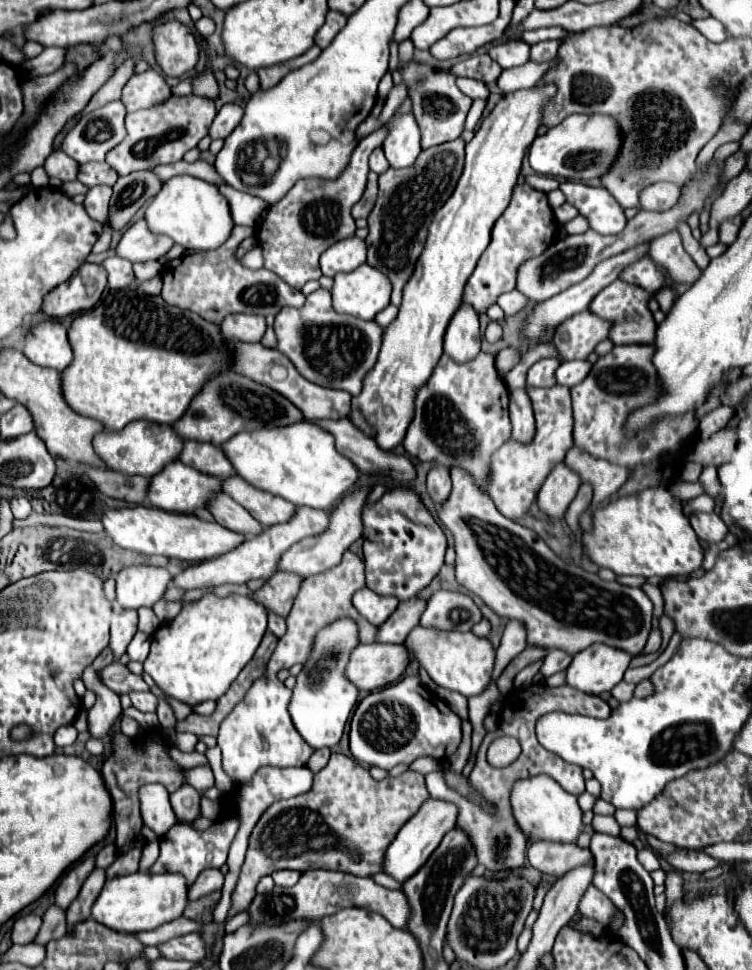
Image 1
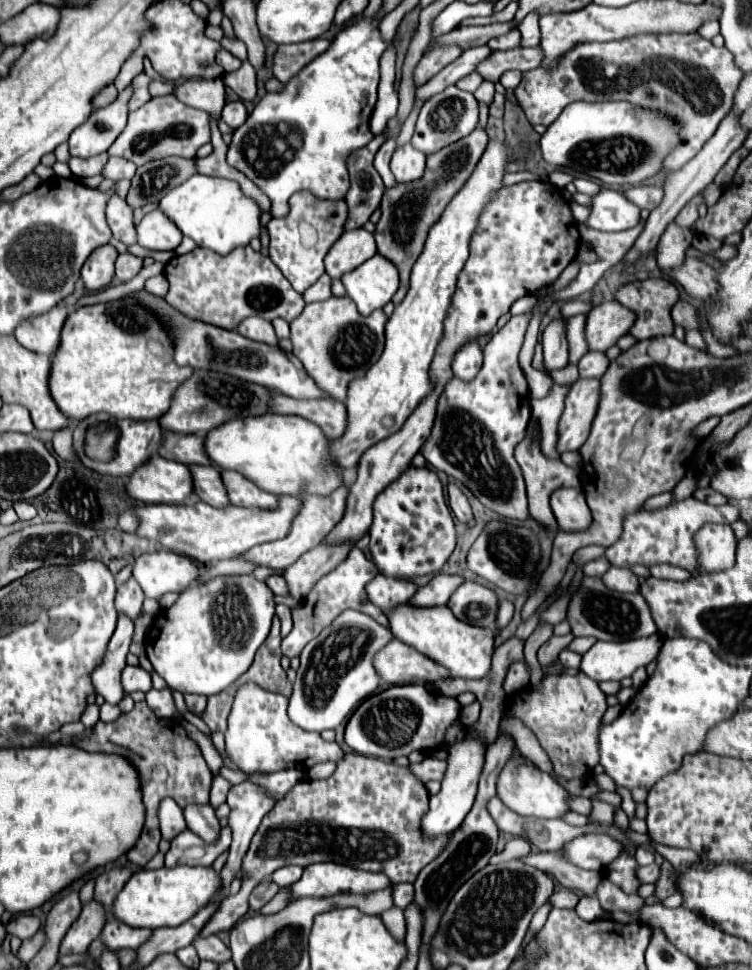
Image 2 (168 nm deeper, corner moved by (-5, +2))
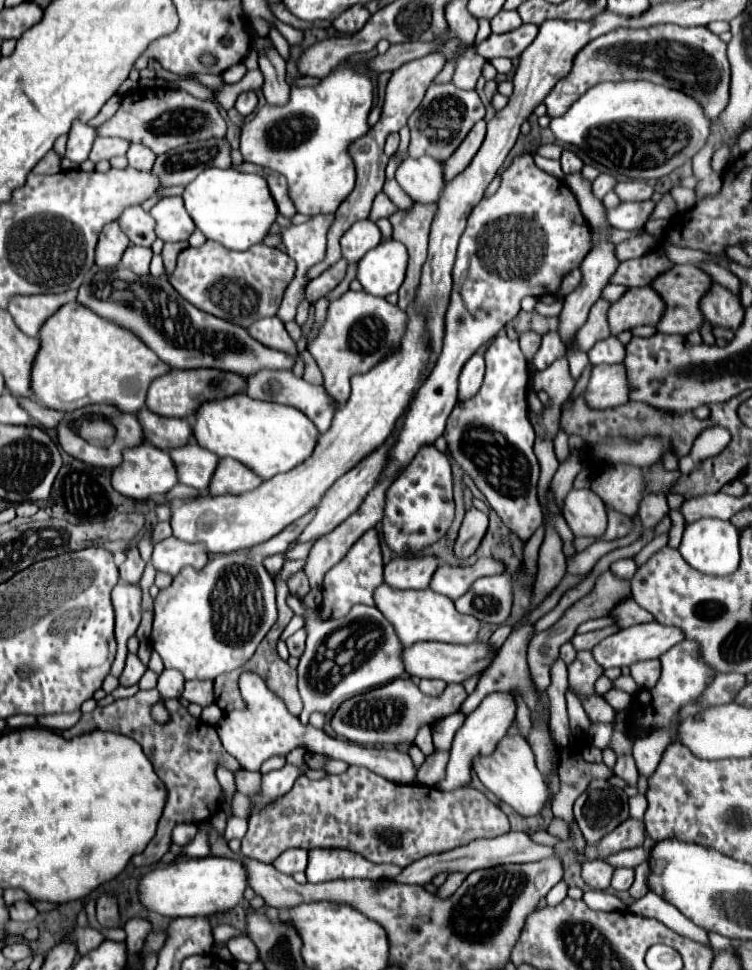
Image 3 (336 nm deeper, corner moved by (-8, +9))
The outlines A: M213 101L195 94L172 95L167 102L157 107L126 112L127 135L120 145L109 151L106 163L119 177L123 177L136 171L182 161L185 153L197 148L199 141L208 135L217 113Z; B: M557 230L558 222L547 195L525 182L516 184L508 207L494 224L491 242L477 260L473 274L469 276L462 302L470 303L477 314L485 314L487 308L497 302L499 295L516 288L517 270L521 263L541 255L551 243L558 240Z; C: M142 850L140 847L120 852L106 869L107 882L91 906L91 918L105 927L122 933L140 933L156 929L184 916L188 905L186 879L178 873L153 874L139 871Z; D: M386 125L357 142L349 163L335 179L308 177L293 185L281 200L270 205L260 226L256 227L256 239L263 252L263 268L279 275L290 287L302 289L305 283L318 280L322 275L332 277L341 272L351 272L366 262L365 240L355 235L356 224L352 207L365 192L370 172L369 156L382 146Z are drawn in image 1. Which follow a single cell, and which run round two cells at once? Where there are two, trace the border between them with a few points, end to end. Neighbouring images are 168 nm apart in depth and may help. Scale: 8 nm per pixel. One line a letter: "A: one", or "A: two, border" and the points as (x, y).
A: one
B: one
C: two, border (138, 871), (122, 875), (107, 880)
D: two, border (355, 236), (348, 236), (335, 242), (319, 256), (319, 268), (322, 274)

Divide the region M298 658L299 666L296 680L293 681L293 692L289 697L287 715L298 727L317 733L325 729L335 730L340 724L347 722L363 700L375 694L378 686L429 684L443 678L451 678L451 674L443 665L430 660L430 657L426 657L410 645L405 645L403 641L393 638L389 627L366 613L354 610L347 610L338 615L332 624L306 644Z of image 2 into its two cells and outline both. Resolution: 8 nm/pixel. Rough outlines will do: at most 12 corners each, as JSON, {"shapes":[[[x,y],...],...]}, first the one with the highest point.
{"shapes":[[[347,610],[306,644],[288,717],[317,733],[382,686],[391,629]],[[396,638],[375,654],[382,685],[429,684],[451,674]]]}

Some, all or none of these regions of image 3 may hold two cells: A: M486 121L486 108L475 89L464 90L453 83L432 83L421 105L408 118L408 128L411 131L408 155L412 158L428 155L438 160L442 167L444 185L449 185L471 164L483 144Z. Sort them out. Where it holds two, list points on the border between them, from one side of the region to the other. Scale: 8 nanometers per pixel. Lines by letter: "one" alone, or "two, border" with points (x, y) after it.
A: two, border (486, 118), (484, 117), (477, 121), (465, 134), (457, 147), (440, 162)

